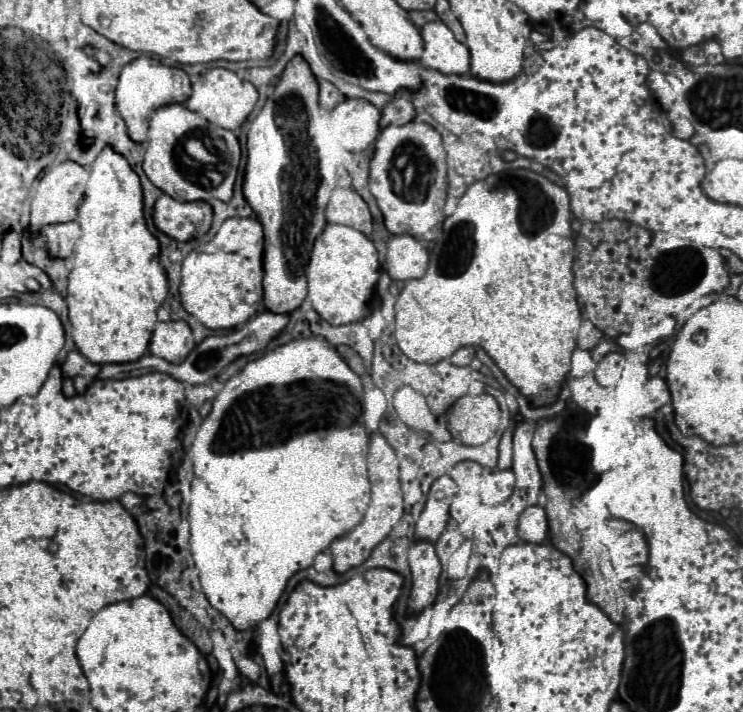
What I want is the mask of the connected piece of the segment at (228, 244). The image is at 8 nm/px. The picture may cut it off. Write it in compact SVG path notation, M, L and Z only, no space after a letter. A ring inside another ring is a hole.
M257 218L225 220L205 246L189 252L183 260L183 266L187 266L187 270L181 270L181 300L185 310L211 330L231 330L255 316L263 308L263 242L263 224ZM249 292L257 294L253 304L245 302Z

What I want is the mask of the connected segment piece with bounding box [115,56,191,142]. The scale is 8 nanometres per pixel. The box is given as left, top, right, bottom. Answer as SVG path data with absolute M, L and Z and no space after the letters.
M141 56L121 68L117 90L115 90L115 104L125 120L127 134L133 142L145 142L149 132L149 116L153 110L165 106L165 104L183 104L189 98L191 82L189 76L175 66L163 64L159 60L153 60L153 56Z

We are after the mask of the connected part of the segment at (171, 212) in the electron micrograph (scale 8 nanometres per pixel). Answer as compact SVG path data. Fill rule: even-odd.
M161 194L153 208L153 224L173 240L201 238L211 228L213 210L207 202L177 202Z

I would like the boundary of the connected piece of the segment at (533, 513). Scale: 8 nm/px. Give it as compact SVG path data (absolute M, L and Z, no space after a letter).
M539 506L527 508L519 518L519 538L525 542L543 542L547 534L545 510Z

